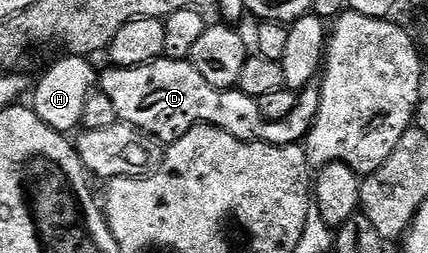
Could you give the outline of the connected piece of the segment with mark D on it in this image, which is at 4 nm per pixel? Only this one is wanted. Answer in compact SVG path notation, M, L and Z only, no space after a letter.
M164 57L137 68L107 68L101 74L101 89L105 96L109 96L109 100L113 100L113 108L117 108L119 121L143 130L163 144L176 142L194 126L206 124L221 128L242 142L293 146L306 139L319 107L319 88L312 84L298 91L293 112L289 112L285 120L266 122L261 116L256 99L237 88L213 88L205 80L205 76L201 76L201 72L191 66L190 61L178 62Z

